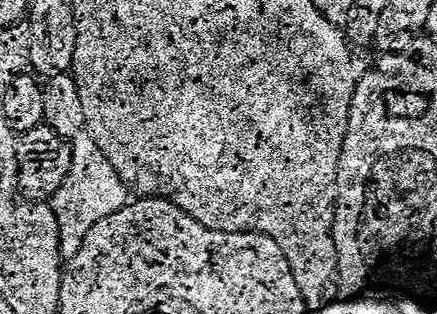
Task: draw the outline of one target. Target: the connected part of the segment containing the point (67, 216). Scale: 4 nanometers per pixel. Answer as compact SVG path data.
M82 133L71 141L73 160L71 173L67 173L67 181L53 194L51 206L59 221L59 241L61 242L61 258L68 261L83 249L83 241L87 241L87 233L99 225L107 217L119 213L131 202L131 192L125 182L115 173L115 167L107 157L103 157L103 149L95 145L95 137Z

